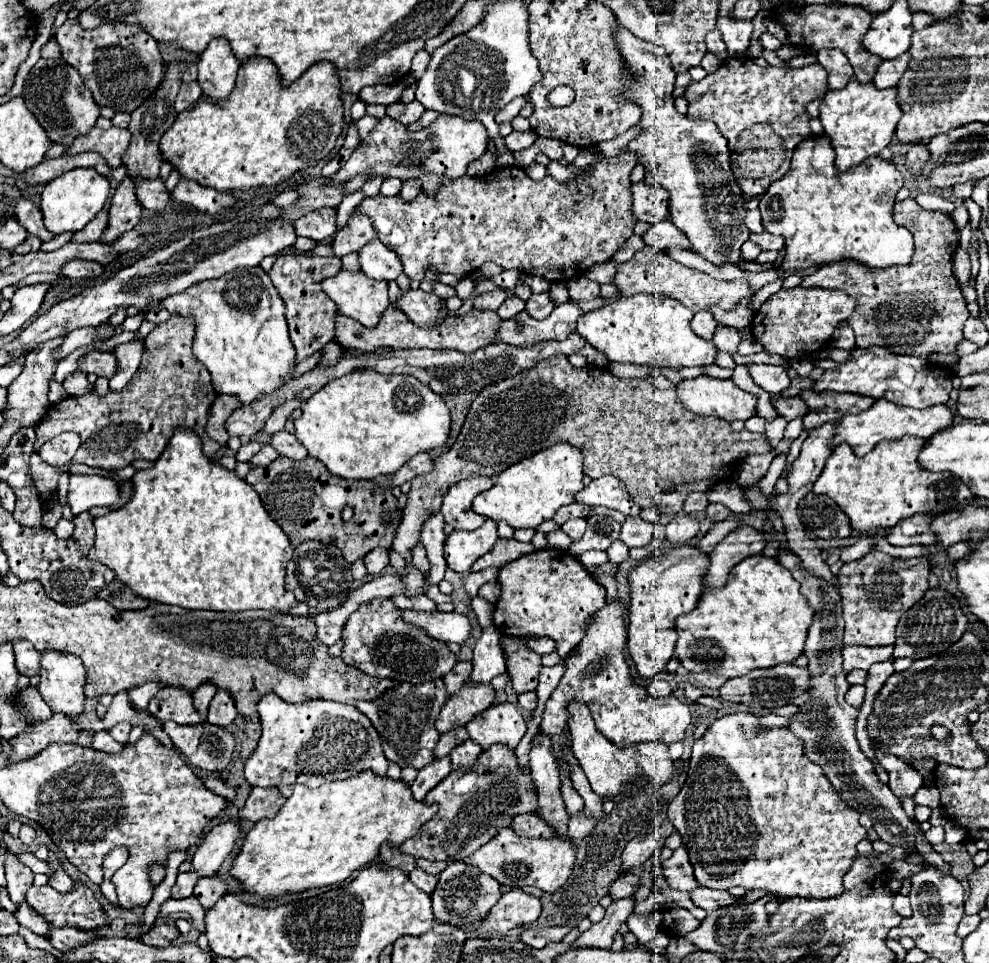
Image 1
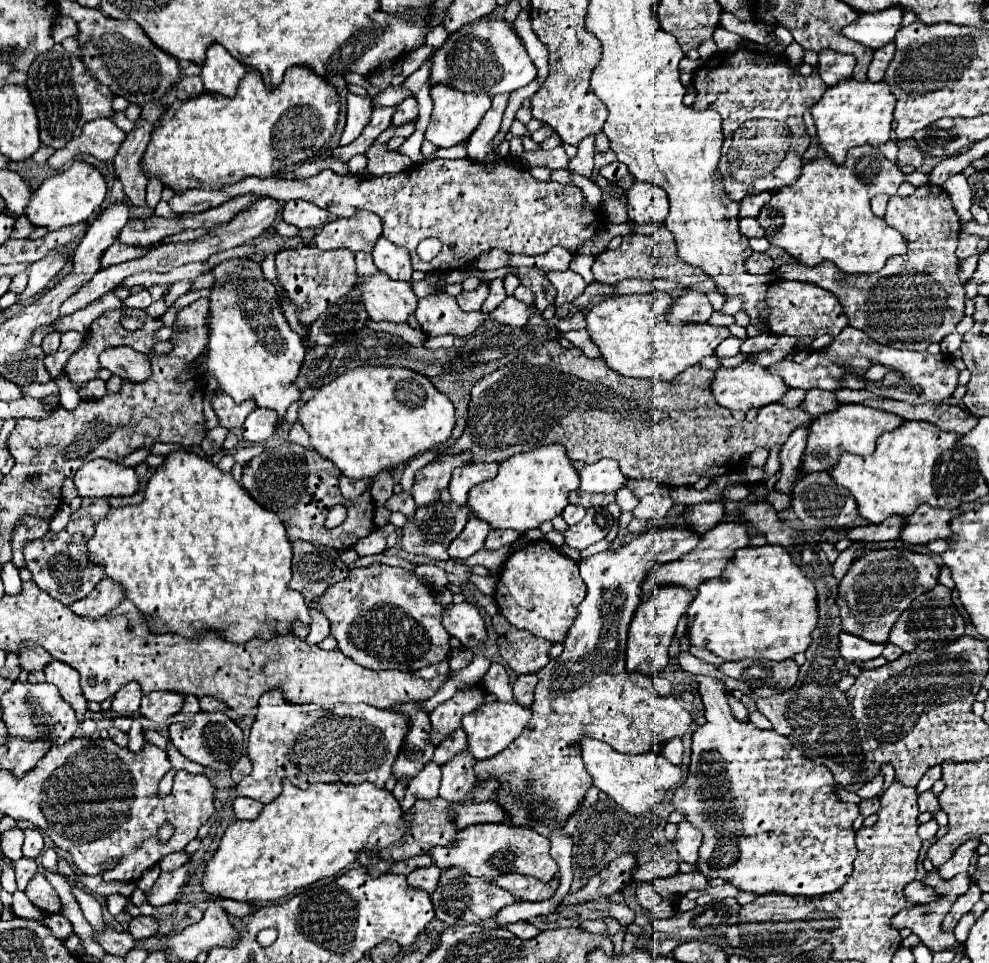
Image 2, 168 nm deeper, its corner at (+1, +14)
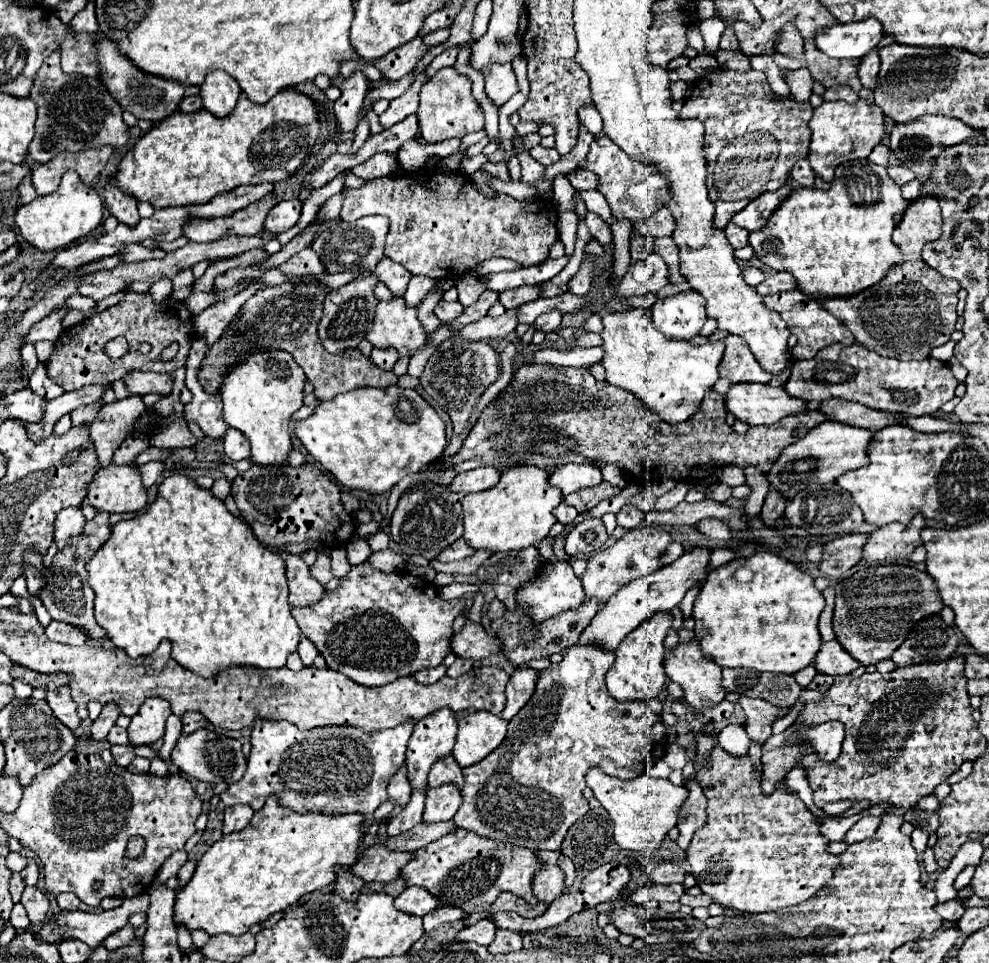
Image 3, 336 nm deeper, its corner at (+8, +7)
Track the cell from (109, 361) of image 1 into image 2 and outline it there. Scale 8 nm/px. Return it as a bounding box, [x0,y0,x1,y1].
[99,346,151,382]

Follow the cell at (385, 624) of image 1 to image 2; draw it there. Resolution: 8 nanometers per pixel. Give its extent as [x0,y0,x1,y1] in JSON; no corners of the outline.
[317,564,449,672]

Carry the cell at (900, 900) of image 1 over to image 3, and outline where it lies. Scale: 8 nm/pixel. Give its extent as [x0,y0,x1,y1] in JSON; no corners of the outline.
[934,899,966,923]

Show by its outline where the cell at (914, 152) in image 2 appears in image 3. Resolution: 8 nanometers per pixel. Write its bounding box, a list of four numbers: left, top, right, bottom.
[888,167,916,185]

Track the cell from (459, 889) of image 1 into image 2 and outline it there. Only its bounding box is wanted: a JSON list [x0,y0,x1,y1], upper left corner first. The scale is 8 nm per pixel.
[431,866,515,924]

